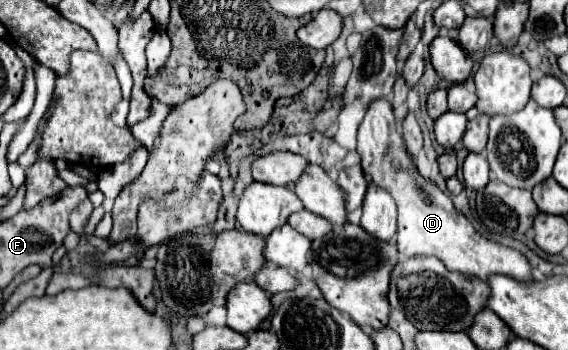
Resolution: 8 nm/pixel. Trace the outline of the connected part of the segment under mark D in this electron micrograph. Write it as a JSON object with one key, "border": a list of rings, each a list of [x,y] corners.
{"border":[[[373,100],[369,104],[369,110],[357,134],[357,152],[361,156],[365,176],[371,178],[371,182],[375,182],[377,186],[389,190],[397,202],[397,248],[401,254],[435,256],[451,272],[461,272],[483,282],[487,282],[491,274],[505,274],[517,282],[535,280],[533,268],[521,252],[479,236],[471,222],[455,210],[451,198],[417,172],[413,160],[409,160],[409,152],[405,150],[403,136],[397,130],[389,100]]]}

